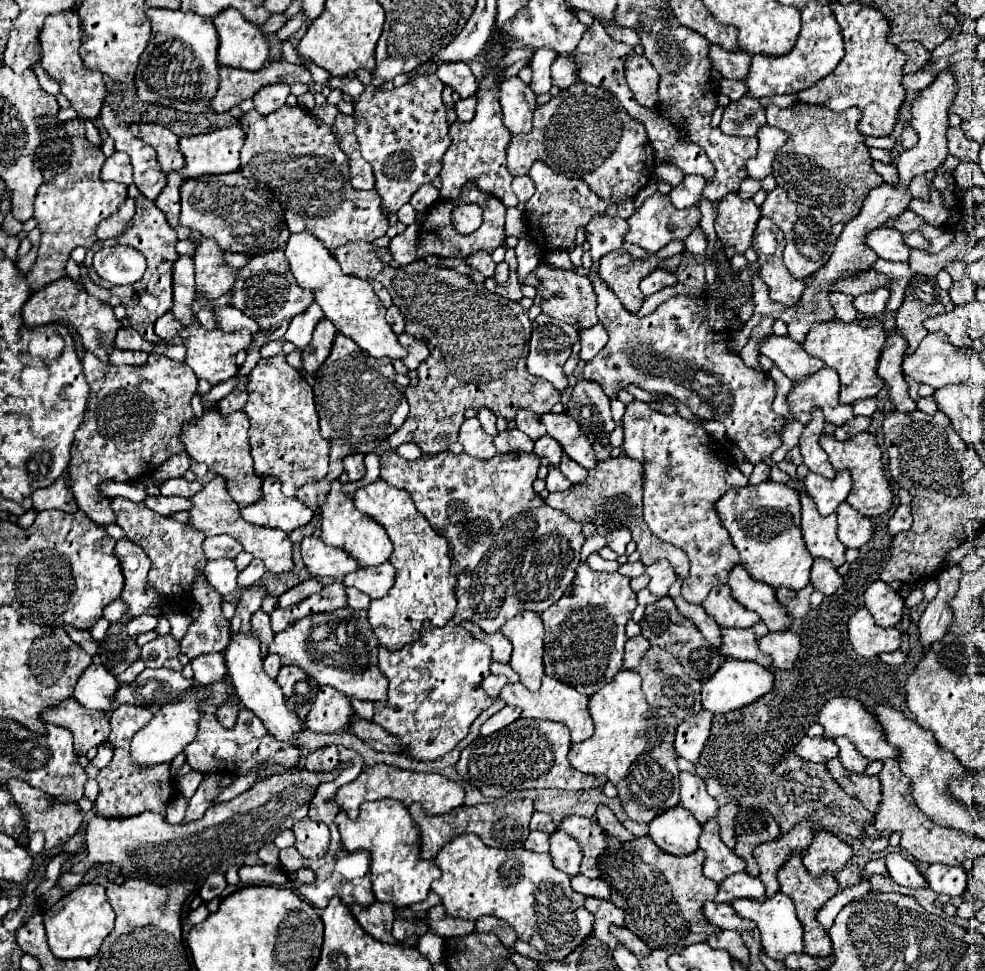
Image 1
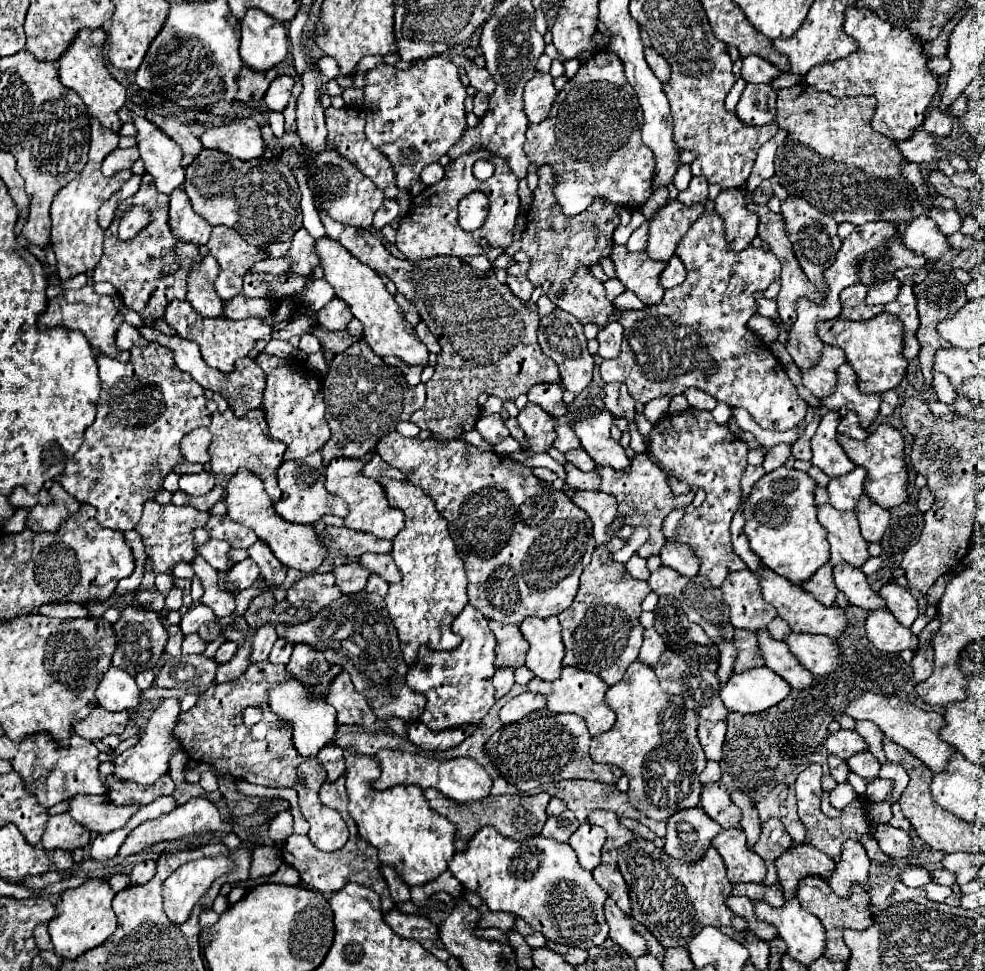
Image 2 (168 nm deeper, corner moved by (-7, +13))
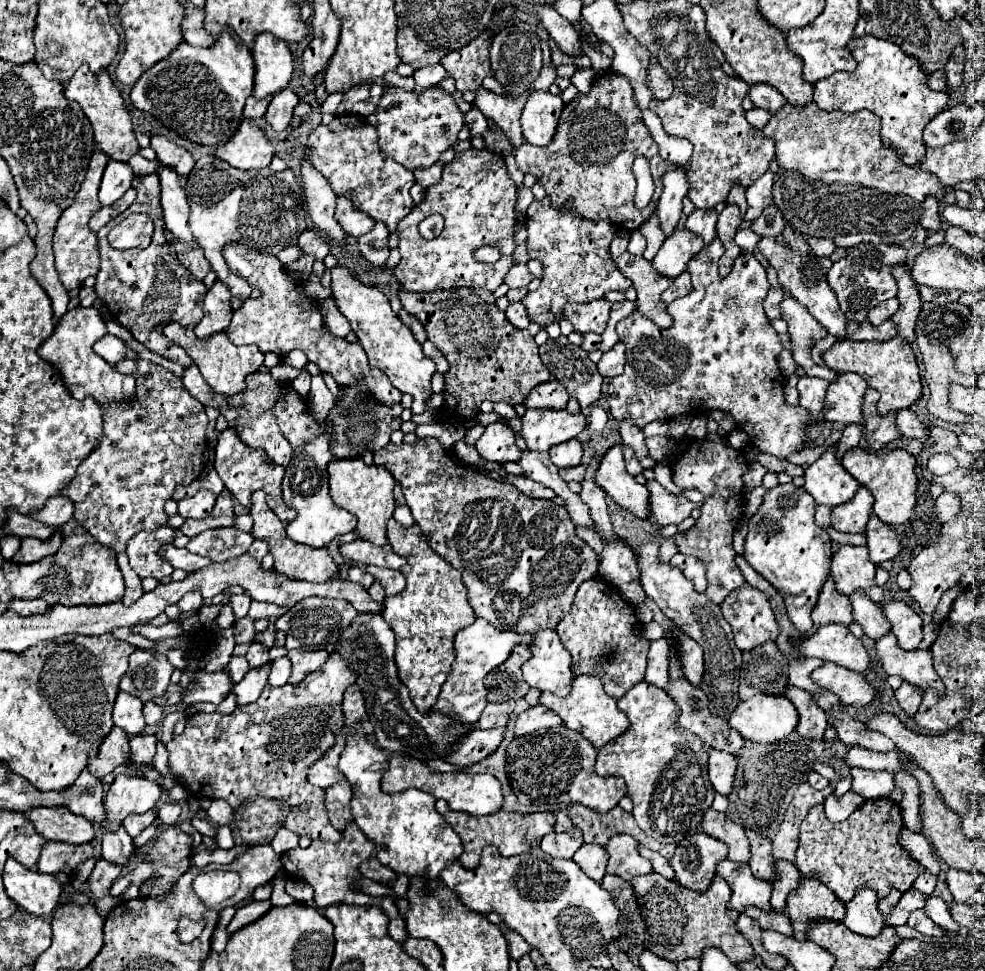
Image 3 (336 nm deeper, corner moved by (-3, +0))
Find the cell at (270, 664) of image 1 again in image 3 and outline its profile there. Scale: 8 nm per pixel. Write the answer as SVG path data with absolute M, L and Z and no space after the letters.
M281 657L281 659L275 659L271 663L271 673L269 673L269 685L273 687L279 687L279 685L285 685L287 679L291 675L291 661L287 657Z

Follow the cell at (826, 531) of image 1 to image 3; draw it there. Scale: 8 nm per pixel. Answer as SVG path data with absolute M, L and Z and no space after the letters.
M841 547L839 553L833 555L831 573L839 593L851 595L861 589L873 601L885 605L883 587L875 583L875 565L869 561L867 547Z

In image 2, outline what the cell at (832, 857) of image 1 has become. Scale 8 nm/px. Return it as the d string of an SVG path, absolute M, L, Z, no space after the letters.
M849 838L843 844L843 856L839 858L839 862L835 862L835 870L831 872L831 878L827 878L827 882L833 888L833 892L847 896L851 884L867 882L869 864L871 860L861 842Z

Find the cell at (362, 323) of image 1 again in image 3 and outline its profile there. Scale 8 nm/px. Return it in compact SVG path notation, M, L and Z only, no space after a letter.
M335 267L333 275L333 299L345 319L351 323L351 329L357 333L363 351L369 357L369 365L387 373L391 383L401 391L413 397L411 413L423 413L427 409L427 401L431 399L431 377L437 371L435 363L423 353L421 343L413 337L411 329L401 323L401 319L393 313L389 299L379 291L379 287L367 287L359 283L353 273L345 267Z

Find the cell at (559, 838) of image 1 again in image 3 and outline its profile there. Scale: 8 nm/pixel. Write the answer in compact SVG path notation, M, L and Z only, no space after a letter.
M583 845L575 855L573 861L587 871L587 875L591 875L597 883L605 877L605 867L607 867L607 851L599 845Z

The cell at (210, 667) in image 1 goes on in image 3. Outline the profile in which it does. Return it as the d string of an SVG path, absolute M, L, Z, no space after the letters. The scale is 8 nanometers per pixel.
M231 657L231 663L229 663L229 667L227 667L227 671L229 671L229 675L231 675L231 679L233 679L235 683L239 683L249 669L251 669L251 665L247 663L245 657Z

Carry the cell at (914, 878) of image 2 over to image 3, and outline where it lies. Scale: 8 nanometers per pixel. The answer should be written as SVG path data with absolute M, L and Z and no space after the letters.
M931 895L931 897L927 899L927 903L925 903L923 909L925 909L925 913L927 913L939 927L943 927L943 929L947 929L947 931L951 931L951 933L959 931L959 925L953 921L953 917L951 917L951 913L949 913L949 905L947 905L941 897Z

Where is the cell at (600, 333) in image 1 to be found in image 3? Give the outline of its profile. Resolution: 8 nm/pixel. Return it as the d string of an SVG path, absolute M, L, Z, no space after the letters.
M619 341L611 351L605 351L601 361L597 363L599 373L603 377L617 377L623 373L625 367L625 345Z

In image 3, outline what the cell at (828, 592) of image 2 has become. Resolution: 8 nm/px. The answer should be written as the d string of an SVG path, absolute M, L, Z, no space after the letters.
M829 577L827 583L823 585L823 591L821 591L821 595L819 595L819 601L817 601L817 605L815 605L813 613L811 613L811 619L813 619L814 625L807 635L813 633L819 625L841 623L841 625L849 627L851 623L855 623L849 597L841 595L841 593L835 589L835 583L833 583L831 577Z

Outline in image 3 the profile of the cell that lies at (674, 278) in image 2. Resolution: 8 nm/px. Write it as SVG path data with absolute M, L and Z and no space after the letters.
M685 271L685 273L681 273L679 277L675 277L675 279L673 279L671 287L663 291L661 299L663 299L663 303L667 303L667 305L669 305L669 303L673 303L673 301L675 301L675 299L679 299L679 297L689 295L691 291L693 291L693 285L691 285L691 275Z

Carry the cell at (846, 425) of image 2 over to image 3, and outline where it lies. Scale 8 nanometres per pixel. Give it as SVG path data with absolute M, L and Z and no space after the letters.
M847 425L847 427L843 429L843 435L841 435L839 443L837 443L837 457L839 457L839 459L841 459L849 449L853 449L853 447L859 445L859 441L861 441L861 431L863 431L861 425Z

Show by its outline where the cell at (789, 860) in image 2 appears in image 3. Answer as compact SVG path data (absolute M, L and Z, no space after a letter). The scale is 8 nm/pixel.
M803 877L799 887L787 897L787 915L795 929L795 939L807 939L807 929L815 921L843 921L845 905L817 879Z

